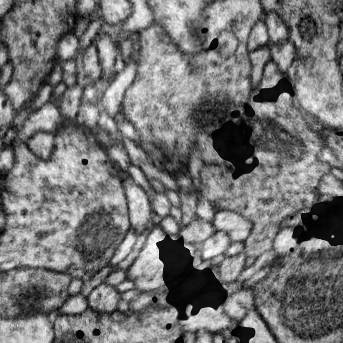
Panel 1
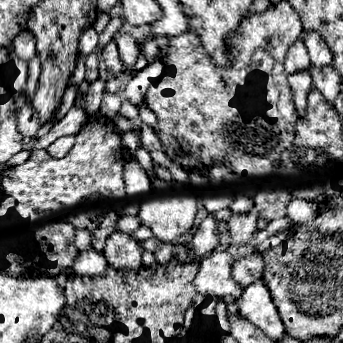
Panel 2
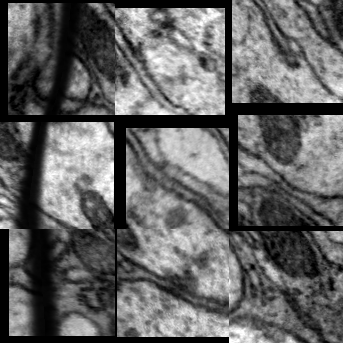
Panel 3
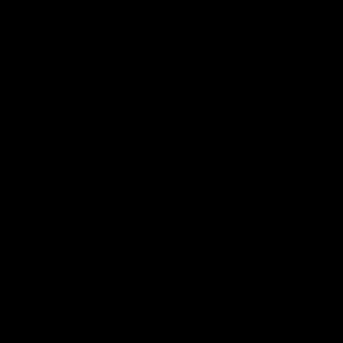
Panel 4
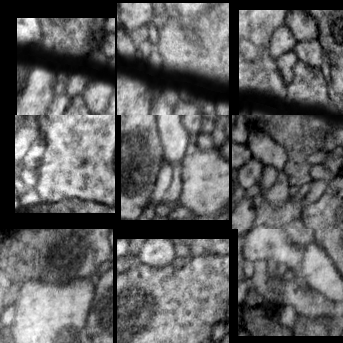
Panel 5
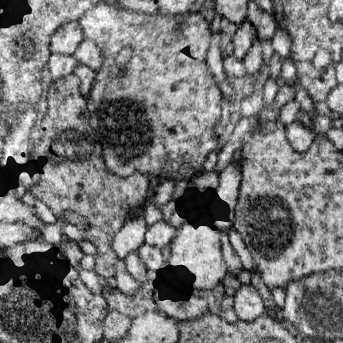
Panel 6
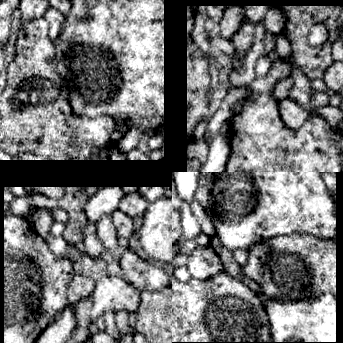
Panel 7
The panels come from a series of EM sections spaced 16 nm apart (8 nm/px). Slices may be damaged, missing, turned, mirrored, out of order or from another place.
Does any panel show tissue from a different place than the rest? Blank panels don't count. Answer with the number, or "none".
3

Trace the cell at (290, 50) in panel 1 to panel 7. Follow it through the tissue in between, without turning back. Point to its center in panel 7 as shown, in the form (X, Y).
(32, 8)

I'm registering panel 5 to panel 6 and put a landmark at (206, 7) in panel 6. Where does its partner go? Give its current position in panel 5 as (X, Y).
(162, 13)

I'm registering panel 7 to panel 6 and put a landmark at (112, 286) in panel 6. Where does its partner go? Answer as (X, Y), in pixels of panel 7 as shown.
(80, 250)

